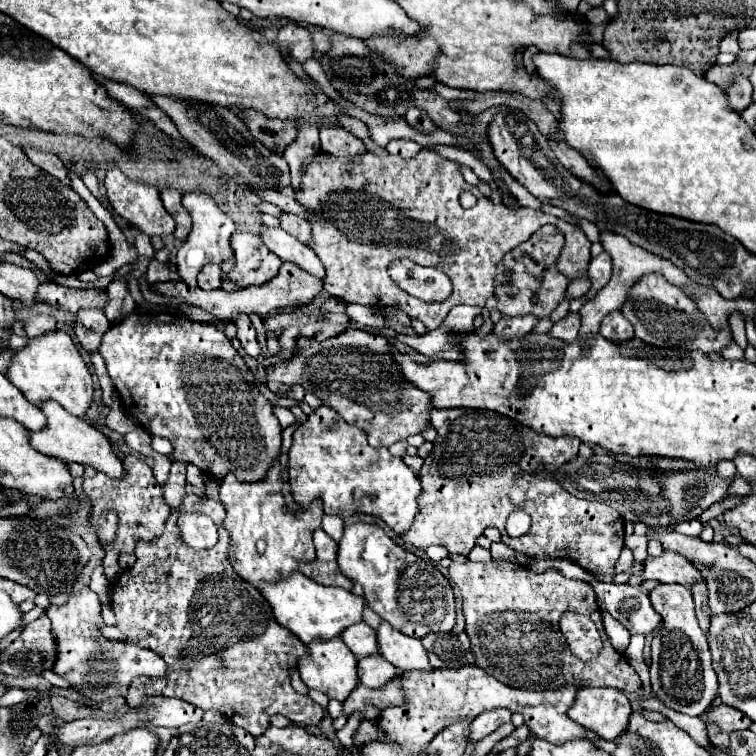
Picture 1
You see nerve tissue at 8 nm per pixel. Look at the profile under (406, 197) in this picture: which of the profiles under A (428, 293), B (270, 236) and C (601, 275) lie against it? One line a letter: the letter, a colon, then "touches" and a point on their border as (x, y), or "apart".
A: touches (421, 265)
B: touches (319, 259)
C: touches (587, 266)

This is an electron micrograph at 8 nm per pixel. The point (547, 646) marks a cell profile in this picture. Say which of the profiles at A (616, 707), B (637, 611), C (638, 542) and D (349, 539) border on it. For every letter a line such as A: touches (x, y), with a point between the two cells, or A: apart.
A: touches (606, 686)
B: touches (596, 599)
C: apart
D: touches (449, 580)

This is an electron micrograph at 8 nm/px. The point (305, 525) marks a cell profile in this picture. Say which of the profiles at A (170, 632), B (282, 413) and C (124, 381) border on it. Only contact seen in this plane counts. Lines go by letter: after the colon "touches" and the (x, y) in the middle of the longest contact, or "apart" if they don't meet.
A: touches (230, 549)
B: apart
C: touches (248, 480)

